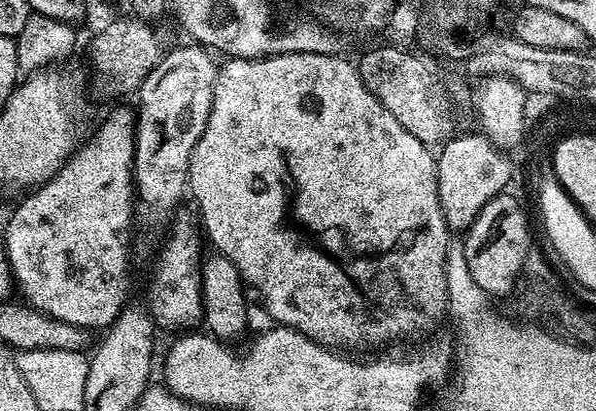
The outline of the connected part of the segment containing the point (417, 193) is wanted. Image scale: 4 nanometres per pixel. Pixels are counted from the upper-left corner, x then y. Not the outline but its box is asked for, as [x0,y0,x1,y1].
[188,53,451,353]

